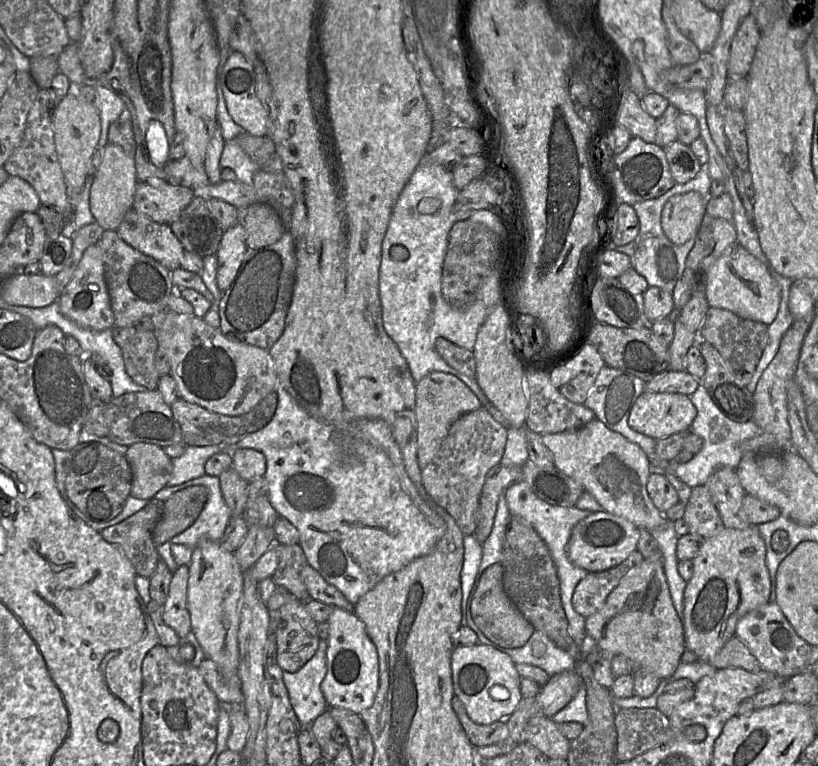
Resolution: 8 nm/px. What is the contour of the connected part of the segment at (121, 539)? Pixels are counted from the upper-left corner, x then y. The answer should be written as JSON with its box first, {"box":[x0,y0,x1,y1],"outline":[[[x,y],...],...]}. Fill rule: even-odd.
{"box":[99,498,164,579],"outline":[[[153,498],[138,512],[99,532],[105,541],[119,548],[128,558],[136,574],[148,579],[160,559],[153,542],[153,530],[163,509],[164,502]]]}

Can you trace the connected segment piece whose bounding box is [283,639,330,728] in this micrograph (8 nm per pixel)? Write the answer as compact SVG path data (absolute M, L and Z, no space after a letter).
M320 639L315 655L300 670L283 672L291 705L303 728L309 728L330 707L321 691L327 673L327 646L327 639Z

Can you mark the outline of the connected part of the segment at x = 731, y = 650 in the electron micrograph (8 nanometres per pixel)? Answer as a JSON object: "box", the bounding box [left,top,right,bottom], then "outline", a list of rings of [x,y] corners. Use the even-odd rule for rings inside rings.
{"box":[708,636,763,673],"outline":[[[737,636],[729,639],[708,663],[716,669],[741,668],[752,673],[759,673],[763,670],[747,645]]]}

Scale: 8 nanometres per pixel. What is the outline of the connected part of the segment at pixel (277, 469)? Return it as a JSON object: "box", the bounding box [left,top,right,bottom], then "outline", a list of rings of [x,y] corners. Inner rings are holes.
{"box":[168,376,446,606],"outline":[[[278,376],[276,392],[277,408],[267,425],[231,446],[186,446],[180,457],[172,459],[173,471],[168,484],[175,488],[205,475],[205,463],[216,453],[226,452],[232,457],[239,448],[262,452],[266,457],[264,477],[270,504],[279,517],[286,518],[298,529],[299,544],[308,564],[356,606],[359,599],[383,578],[430,553],[445,534],[446,522],[422,498],[408,476],[401,450],[387,422],[363,418],[354,421],[348,430],[340,430],[307,413],[278,382]],[[369,444],[379,447],[380,452]]]}

